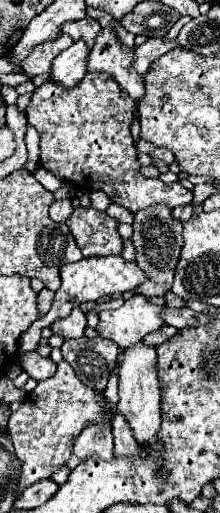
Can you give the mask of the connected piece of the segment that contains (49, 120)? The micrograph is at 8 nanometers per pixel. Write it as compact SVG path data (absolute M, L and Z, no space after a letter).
M88 72L78 86L74 88L64 88L58 82L46 82L40 88L34 90L32 102L26 108L26 118L28 124L32 124L38 134L40 134L40 166L44 170L50 170L54 176L74 184L76 188L82 190L102 190L108 194L108 198L130 212L144 210L152 204L168 204L170 208L184 206L192 202L192 192L186 190L180 182L174 184L164 184L160 178L146 178L140 174L140 164L136 158L136 148L130 136L130 122L136 112L136 100L132 100L116 80L112 80L110 74L106 72Z

